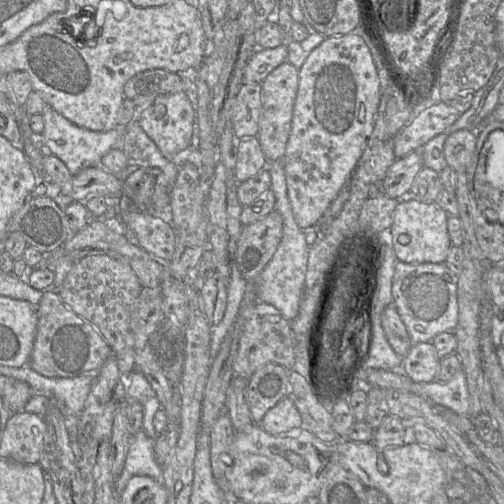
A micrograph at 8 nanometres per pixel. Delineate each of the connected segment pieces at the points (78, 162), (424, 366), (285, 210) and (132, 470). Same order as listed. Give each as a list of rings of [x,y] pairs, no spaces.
[[[50,106],[45,108],[42,115],[45,122],[43,131],[44,149],[62,160],[72,176],[78,174],[85,168],[101,166],[102,157],[113,147],[118,147],[124,135],[125,126],[120,125],[104,132],[79,127]]]
[[[431,342],[415,343],[402,359],[404,374],[416,383],[436,381],[440,360]]]
[[[282,161],[268,162],[267,169],[271,176],[270,188],[275,196],[275,209],[283,220],[282,238],[267,266],[255,281],[248,282],[255,282],[258,302],[275,306],[287,320],[291,321],[299,312],[300,301],[305,287],[309,247],[316,239],[316,228],[304,231],[298,226],[287,194]]]
[[[143,430],[131,435],[125,465],[116,479],[116,492],[122,493],[128,481],[136,475],[145,475],[163,485],[162,467],[156,462],[153,452],[153,440]]]

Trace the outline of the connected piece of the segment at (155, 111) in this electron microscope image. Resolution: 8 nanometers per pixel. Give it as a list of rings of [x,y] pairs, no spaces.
[[[183,91],[159,95],[143,108],[137,108],[136,119],[163,156],[180,167],[186,159],[186,154],[193,148],[191,144],[196,119],[196,111],[187,95]]]

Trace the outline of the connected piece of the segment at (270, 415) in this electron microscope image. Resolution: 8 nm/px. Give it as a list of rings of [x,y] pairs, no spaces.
[[[284,397],[262,418],[259,425],[271,435],[302,429],[302,419],[293,402]]]

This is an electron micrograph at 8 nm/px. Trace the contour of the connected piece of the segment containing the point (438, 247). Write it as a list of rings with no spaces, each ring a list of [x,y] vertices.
[[[413,197],[399,200],[390,227],[392,249],[398,260],[406,263],[444,263],[452,246],[448,233],[449,215],[438,201],[422,202]]]

